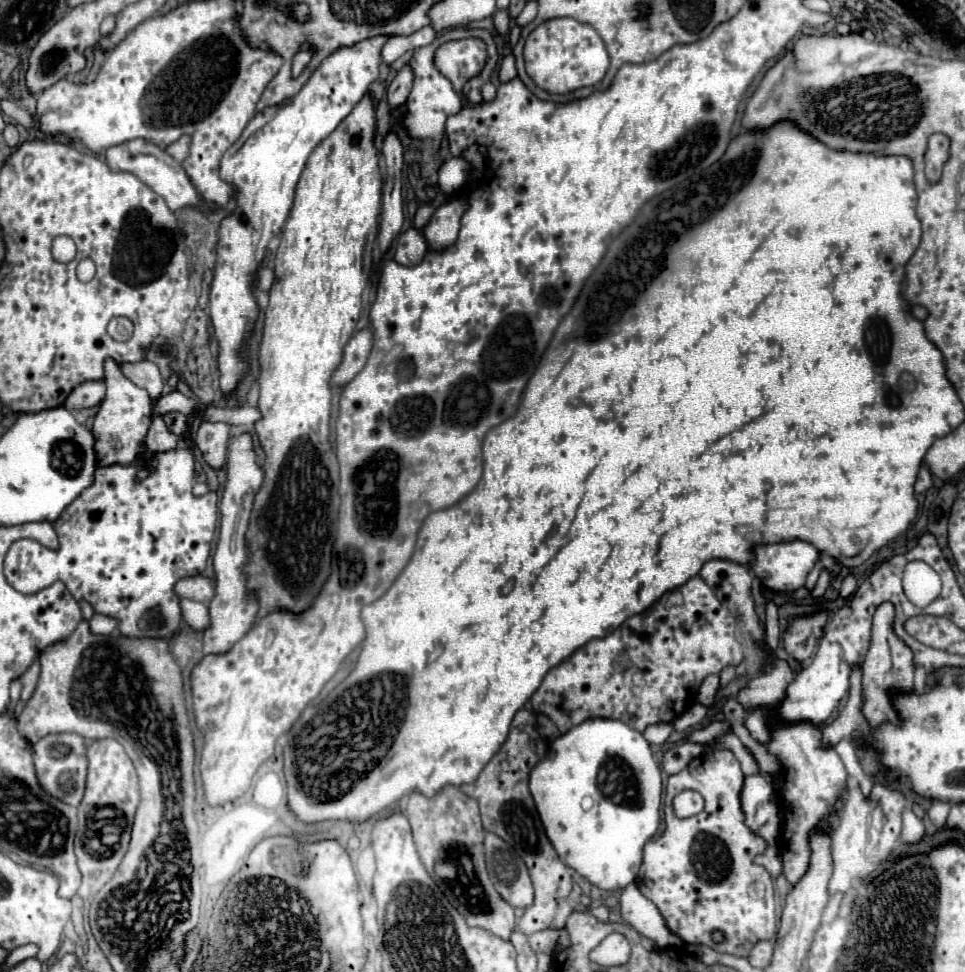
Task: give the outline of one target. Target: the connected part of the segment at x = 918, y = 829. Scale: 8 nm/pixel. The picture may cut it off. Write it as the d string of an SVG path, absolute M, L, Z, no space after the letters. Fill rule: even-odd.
M907 808L903 812L903 832L901 832L901 840L913 844L913 842L919 842L923 836L925 836L925 828L923 828L921 818L917 818L911 808Z

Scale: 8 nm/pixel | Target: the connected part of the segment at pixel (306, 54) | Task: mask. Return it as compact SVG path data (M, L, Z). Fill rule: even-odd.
M303 48L303 52L293 58L293 76L299 76L303 72L307 60L311 60L311 48Z

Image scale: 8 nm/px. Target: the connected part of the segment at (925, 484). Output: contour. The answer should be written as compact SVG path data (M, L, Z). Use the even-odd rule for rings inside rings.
M923 464L923 468L921 468L921 472L919 472L919 478L917 478L917 484L915 484L915 492L925 492L927 488L931 488L931 484L933 484L933 476L931 476L931 470Z

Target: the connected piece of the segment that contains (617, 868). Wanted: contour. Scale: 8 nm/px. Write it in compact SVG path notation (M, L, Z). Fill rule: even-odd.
M591 718L559 736L551 744L549 752L551 754L547 754L529 776L529 788L547 838L551 840L555 852L559 852L559 858L591 884L603 890L625 888L636 880L643 846L657 834L661 822L663 780L661 770L653 760L649 742L641 732L629 728L621 720Z

